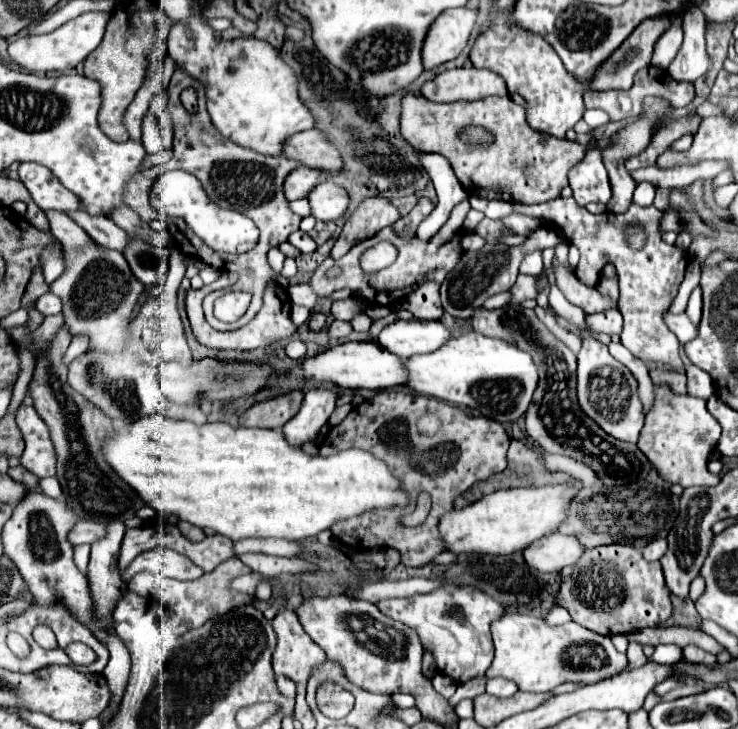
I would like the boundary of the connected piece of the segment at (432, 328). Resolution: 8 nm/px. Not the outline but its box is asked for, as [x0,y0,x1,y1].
[378,320,452,358]

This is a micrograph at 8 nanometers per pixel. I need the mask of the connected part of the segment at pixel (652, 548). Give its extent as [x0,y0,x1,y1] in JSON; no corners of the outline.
[644,538,668,562]

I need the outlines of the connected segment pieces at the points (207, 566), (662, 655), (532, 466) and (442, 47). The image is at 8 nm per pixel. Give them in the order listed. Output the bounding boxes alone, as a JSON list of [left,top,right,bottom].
[[170,526,234,572],[648,644,682,664],[464,440,578,504],[422,8,478,68]]

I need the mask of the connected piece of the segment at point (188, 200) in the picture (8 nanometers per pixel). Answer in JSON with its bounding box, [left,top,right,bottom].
[160,170,256,252]

